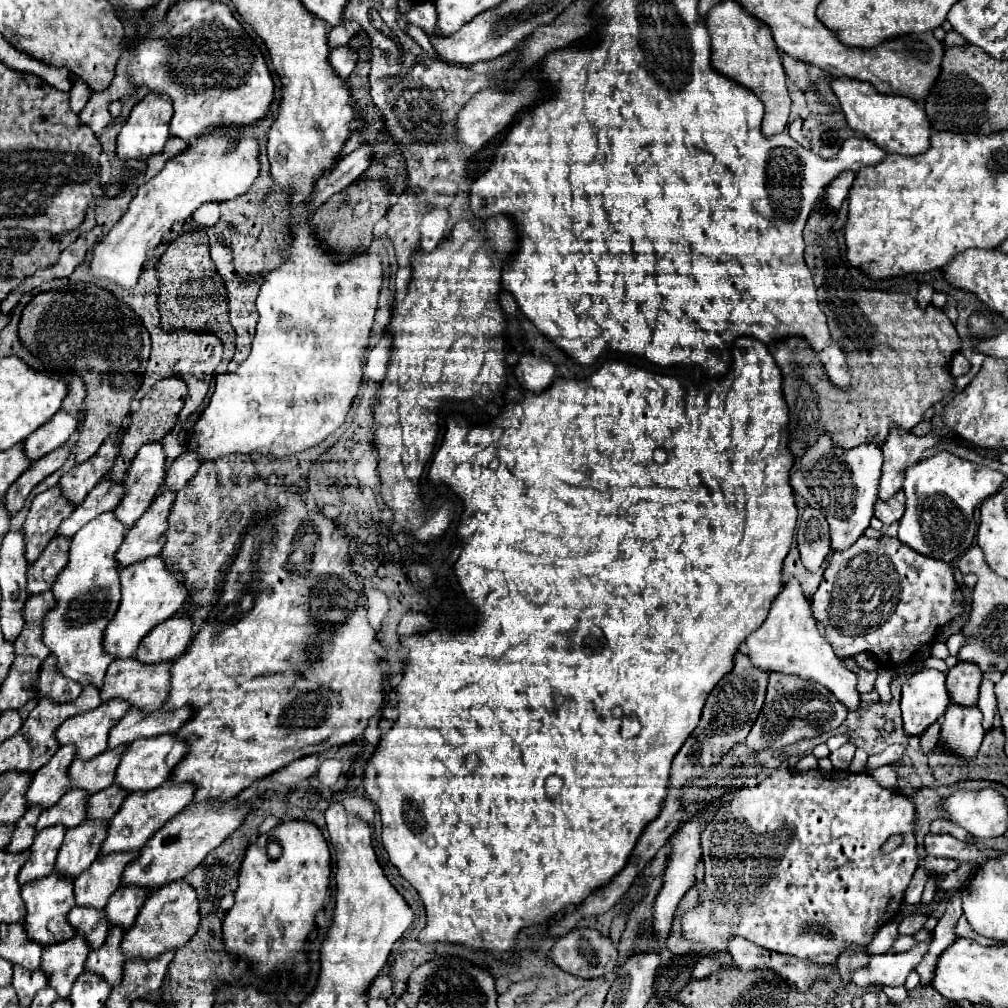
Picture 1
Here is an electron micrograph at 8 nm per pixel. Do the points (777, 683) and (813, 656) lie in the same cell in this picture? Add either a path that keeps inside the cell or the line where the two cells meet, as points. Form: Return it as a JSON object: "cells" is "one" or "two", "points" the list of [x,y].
{"cells":"two","points":[[769,675],[773,673],[792,675],[803,678],[811,683],[818,683],[826,688],[826,690],[829,690],[831,695],[849,711]]}

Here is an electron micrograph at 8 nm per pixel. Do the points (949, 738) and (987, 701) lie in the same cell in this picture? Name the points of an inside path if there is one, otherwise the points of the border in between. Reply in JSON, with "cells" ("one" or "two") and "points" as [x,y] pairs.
{"cells":"two","points":[[977,705],[978,708],[982,711],[982,726],[984,727],[985,733]]}

